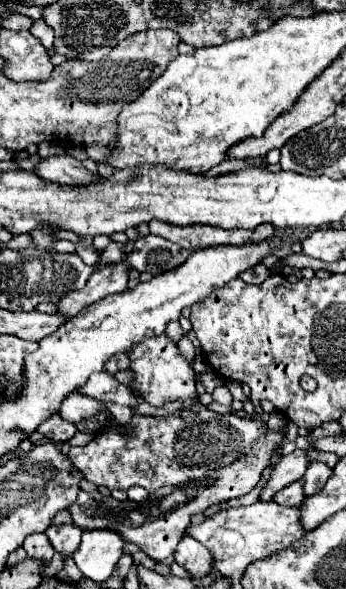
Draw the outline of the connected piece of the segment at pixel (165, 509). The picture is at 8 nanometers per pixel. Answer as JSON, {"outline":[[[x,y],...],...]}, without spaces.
{"outline":[[[283,429],[281,431],[269,431],[263,441],[255,447],[255,453],[247,461],[237,461],[235,465],[213,469],[207,473],[203,481],[189,481],[187,485],[175,485],[175,487],[163,487],[157,493],[149,495],[147,501],[135,503],[135,501],[117,501],[111,495],[105,497],[101,493],[85,493],[79,491],[79,497],[75,505],[71,505],[71,515],[77,527],[81,529],[115,529],[121,533],[121,537],[129,543],[137,543],[143,547],[143,551],[153,557],[155,561],[165,561],[169,555],[175,553],[177,543],[183,539],[185,529],[189,527],[191,515],[203,513],[207,507],[215,503],[223,503],[235,497],[241,497],[249,493],[259,477],[261,471],[269,465],[269,457],[273,451],[283,443]]]}

